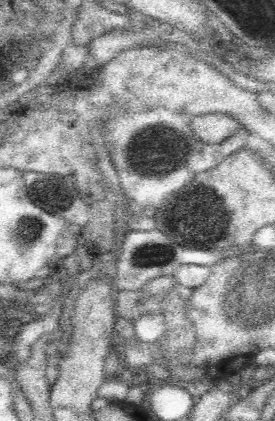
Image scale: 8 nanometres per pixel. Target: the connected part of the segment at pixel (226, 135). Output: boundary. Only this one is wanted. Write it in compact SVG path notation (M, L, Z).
M206 113L206 115L192 117L190 125L198 141L204 141L208 145L220 145L222 141L230 139L230 135L238 131L242 123L238 123L234 117L224 113Z

